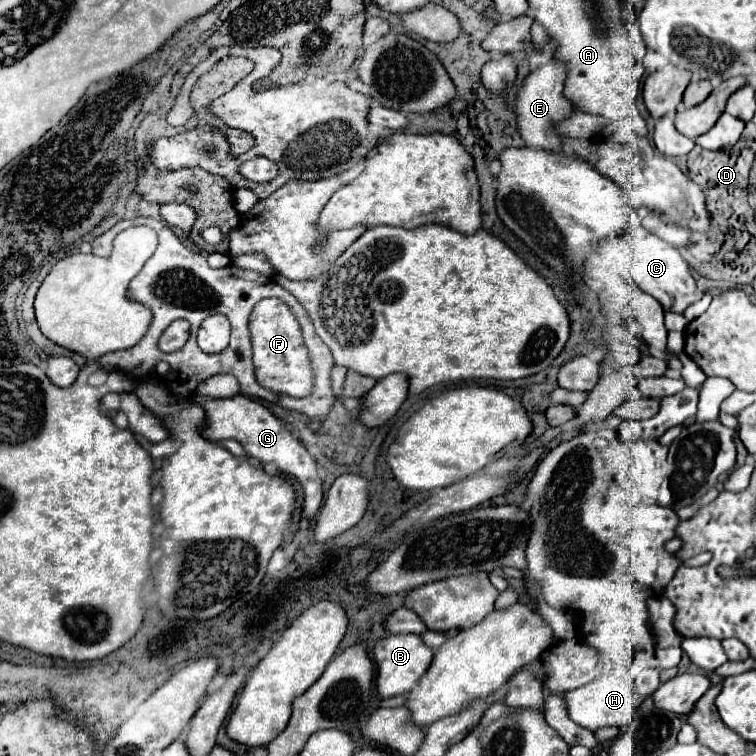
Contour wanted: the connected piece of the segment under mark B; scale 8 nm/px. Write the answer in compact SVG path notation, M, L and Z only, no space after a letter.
M391 634L375 644L377 662L377 692L381 698L391 698L399 694L409 694L417 688L421 676L429 670L433 660L433 650L417 634Z

